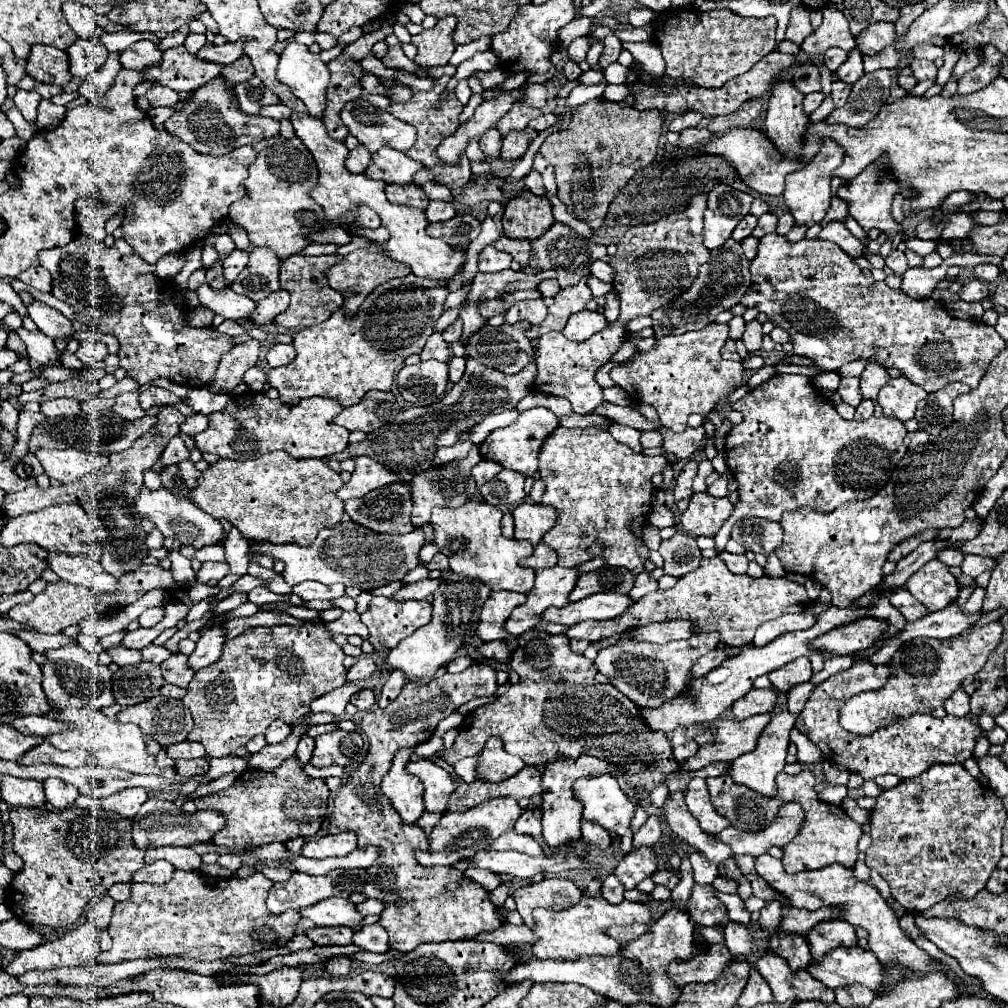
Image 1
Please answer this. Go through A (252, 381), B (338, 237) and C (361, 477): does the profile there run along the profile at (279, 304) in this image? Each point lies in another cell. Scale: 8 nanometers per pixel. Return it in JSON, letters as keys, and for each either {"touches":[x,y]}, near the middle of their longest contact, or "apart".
{"A":"apart","B":"apart","C":"apart"}

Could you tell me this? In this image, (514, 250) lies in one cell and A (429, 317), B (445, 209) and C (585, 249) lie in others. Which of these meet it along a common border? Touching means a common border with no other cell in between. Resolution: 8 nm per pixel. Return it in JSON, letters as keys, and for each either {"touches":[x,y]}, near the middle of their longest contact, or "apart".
{"A":"apart","B":"apart","C":{"touches":[530,252]}}

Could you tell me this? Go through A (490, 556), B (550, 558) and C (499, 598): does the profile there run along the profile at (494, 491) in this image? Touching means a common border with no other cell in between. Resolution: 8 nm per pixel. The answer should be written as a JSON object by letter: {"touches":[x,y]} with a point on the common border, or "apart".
{"A":{"touches":[491,504]},"B":"apart","C":"apart"}

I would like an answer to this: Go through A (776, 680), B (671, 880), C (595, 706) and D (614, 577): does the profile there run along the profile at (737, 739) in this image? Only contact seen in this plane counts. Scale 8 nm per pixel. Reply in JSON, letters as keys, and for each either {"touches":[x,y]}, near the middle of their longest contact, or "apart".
{"A":"apart","B":"apart","C":{"touches":[703,766]},"D":"apart"}

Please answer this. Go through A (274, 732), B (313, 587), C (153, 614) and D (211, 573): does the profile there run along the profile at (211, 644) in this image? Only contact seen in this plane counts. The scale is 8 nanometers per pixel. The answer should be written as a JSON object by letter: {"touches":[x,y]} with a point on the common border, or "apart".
{"A":"apart","B":"apart","C":"apart","D":"apart"}

